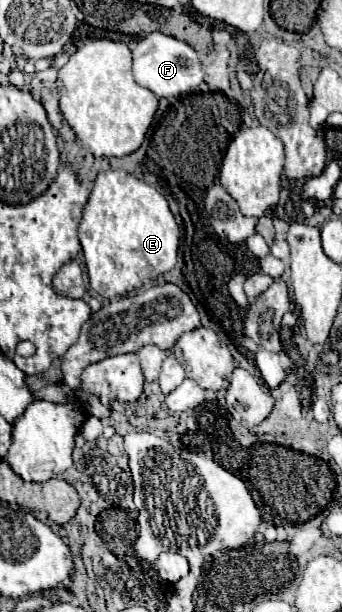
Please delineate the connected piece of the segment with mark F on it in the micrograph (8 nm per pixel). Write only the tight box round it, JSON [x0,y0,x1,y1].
[132,31,204,97]

